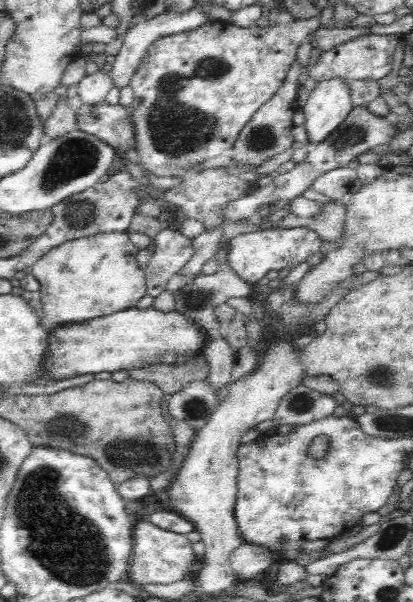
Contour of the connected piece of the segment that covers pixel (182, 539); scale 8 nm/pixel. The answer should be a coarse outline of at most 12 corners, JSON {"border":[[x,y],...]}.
{"border":[[139,522],[127,579],[183,580],[196,560],[186,535]]}

